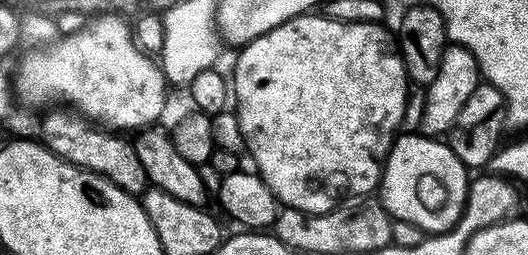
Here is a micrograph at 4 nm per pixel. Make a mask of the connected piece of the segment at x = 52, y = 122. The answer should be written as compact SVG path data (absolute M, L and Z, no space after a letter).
M52 113L48 118L43 119L43 136L46 138L48 148L53 153L57 153L63 161L79 165L81 169L88 169L90 172L98 174L99 177L113 181L119 189L125 189L127 193L143 194L149 188L150 181L144 175L132 177L132 172L138 169L135 144L131 140L127 141L124 138L127 136L121 135L119 132L109 131L83 116L68 113Z

